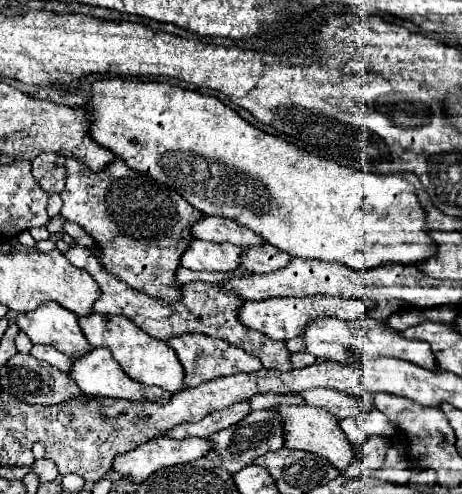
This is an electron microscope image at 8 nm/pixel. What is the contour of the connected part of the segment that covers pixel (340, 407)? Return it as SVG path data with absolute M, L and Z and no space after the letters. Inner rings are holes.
M312 389L312 391L304 391L302 397L306 405L322 407L330 411L336 419L354 417L356 413L366 413L368 409L374 409L372 395L354 397L354 395L346 395L346 393L332 391L332 389Z

